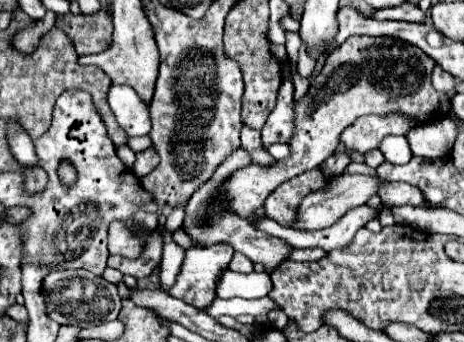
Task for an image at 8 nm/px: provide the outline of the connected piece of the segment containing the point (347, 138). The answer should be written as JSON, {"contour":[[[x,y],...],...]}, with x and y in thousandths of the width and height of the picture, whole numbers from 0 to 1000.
{"contour":[[[843,330],[834,342],[774,342],[739,383],[735,424],[769,447],[791,447],[795,436],[808,436],[825,401],[877,395],[886,371],[894,371],[894,354],[886,354],[886,342],[869,342],[864,330]]]}

